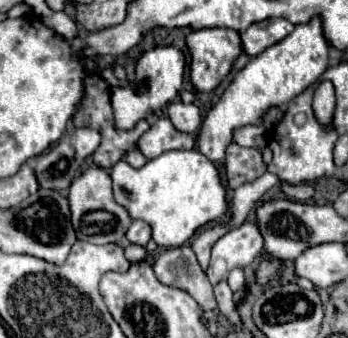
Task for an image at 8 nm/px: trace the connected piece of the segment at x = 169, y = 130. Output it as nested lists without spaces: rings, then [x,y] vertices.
[[[160,117],[138,139],[138,149],[140,149],[140,153],[146,159],[154,159],[154,157],[162,155],[164,151],[172,151],[172,149],[192,149],[192,147],[194,147],[194,137],[188,135],[188,133],[180,133],[178,129],[174,129],[168,117]]]

